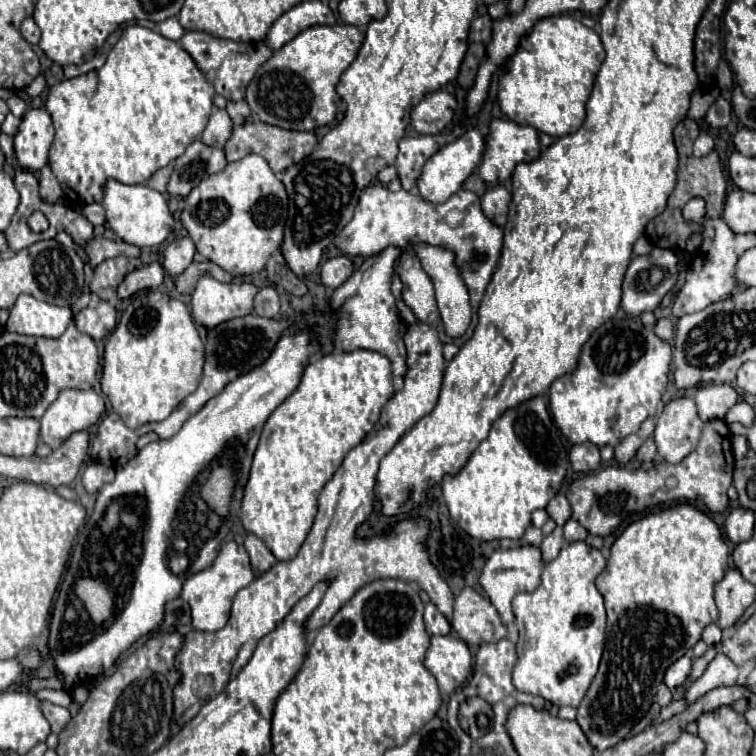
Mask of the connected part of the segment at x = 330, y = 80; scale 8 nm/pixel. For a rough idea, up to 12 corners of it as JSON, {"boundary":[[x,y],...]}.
{"boundary":[[312,26],[248,84],[266,124],[308,132],[334,122],[336,84],[364,36]]}

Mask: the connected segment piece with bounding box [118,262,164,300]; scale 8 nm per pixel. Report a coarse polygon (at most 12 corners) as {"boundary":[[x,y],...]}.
{"boundary":[[158,262],[130,272],[118,286],[118,296],[130,298],[144,288],[162,284]]}

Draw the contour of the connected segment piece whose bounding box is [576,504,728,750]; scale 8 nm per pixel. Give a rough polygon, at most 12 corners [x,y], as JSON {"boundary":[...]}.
{"boundary":[[680,504],[630,524],[576,722],[596,750],[718,620],[728,546]]}

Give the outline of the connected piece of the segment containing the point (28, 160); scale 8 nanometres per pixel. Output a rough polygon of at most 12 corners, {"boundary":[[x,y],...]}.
{"boundary":[[44,108],[28,110],[14,136],[16,160],[38,172],[54,126]]}

